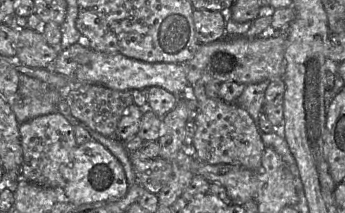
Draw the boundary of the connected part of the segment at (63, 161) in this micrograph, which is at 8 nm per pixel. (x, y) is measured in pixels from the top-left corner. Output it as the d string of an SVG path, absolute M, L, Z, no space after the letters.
M54 112L20 123L18 129L22 146L21 178L61 191L65 184L64 168L77 146L73 125L62 114Z

